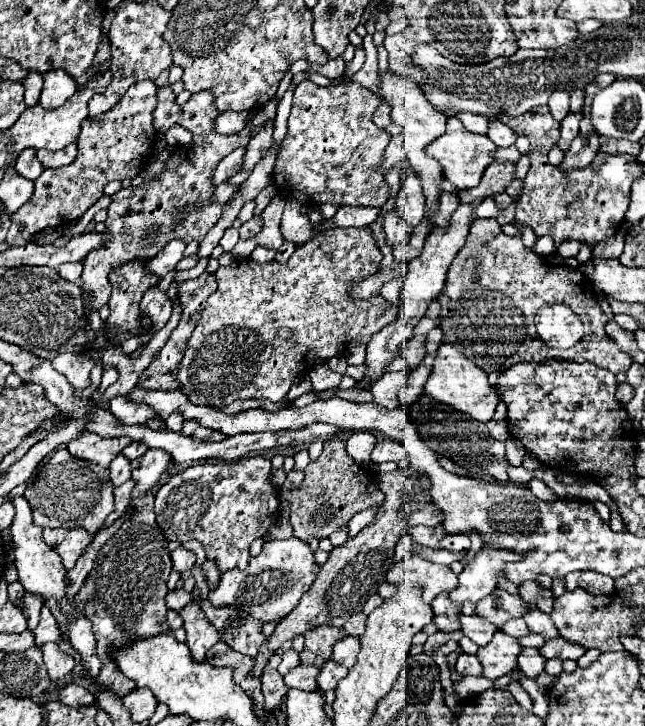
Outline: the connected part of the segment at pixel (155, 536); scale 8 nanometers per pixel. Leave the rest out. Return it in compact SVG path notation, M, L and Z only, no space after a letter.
M148 449L142 457L132 461L132 481L136 483L130 497L130 517L122 527L104 543L94 559L94 567L88 573L82 589L76 593L76 601L82 603L82 613L92 621L92 631L96 635L96 655L102 661L102 669L94 683L108 687L114 695L122 697L136 689L136 683L124 677L114 661L114 653L120 647L128 647L140 639L156 637L168 633L166 623L166 581L172 571L168 541L156 525L154 515L154 491L148 491L158 485L170 455L162 449Z

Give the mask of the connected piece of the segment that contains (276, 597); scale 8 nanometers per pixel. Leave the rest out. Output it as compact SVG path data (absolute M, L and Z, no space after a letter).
M296 537L282 541L266 541L262 545L262 553L258 557L252 557L244 571L222 573L218 587L208 593L208 599L216 607L240 607L246 613L256 615L256 619L262 619L264 623L282 619L298 605L300 597L310 589L318 567L320 565L314 561L314 553L310 551L308 543Z

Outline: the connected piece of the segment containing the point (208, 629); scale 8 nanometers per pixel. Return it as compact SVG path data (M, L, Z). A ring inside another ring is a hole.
M190 603L180 611L184 619L186 629L186 645L190 649L190 655L194 661L204 661L206 651L218 643L218 631L214 631L214 625L206 619L204 611L198 603Z

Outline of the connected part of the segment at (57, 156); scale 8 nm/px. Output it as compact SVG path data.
M70 143L70 145L66 145L66 147L60 149L60 151L38 149L38 151L36 151L36 157L38 157L38 161L40 161L44 167L64 167L64 165L72 163L72 159L76 157L76 153L78 153L76 143Z

